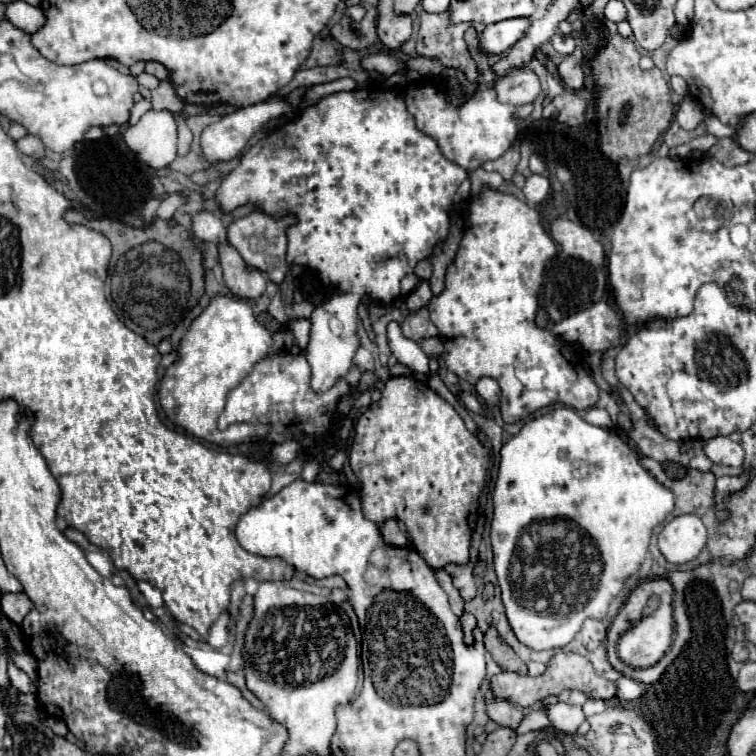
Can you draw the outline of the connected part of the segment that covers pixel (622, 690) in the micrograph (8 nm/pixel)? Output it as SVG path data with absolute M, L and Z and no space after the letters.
M619 677L615 681L615 685L617 685L617 697L619 699L639 699L643 693L643 685L629 679L629 677Z

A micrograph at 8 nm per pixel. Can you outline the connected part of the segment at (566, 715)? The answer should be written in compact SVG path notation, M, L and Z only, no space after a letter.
M555 703L555 705L545 705L543 707L545 715L549 717L551 725L563 733L575 735L577 727L585 721L585 715L581 707L571 707L567 703Z

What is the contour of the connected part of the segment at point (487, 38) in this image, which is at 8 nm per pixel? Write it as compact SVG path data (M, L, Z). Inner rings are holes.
M525 17L487 25L479 37L479 47L489 57L505 53L509 47L513 47L521 39L521 35L527 31L527 27L529 27L529 19L525 19Z

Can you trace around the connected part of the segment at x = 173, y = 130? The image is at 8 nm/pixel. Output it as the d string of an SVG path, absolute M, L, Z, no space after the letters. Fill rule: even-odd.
M147 111L137 125L123 131L131 151L153 169L167 167L177 157L177 117L173 111Z

